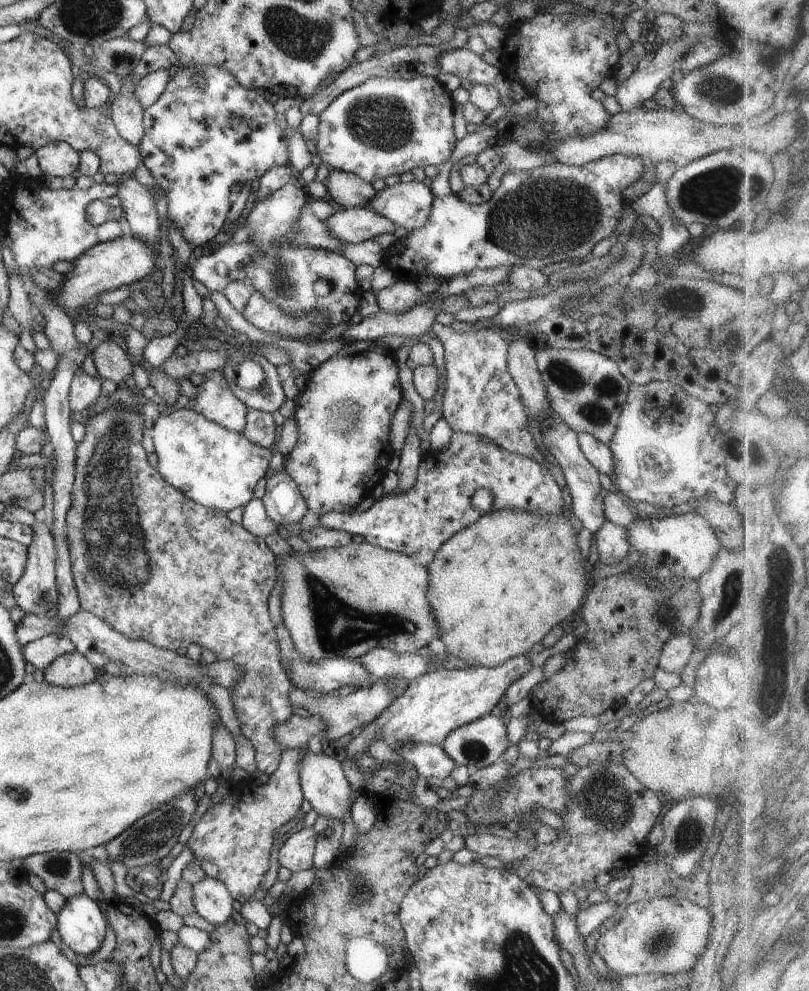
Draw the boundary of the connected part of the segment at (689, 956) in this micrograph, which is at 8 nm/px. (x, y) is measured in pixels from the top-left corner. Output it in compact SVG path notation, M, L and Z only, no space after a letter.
M674 896L637 901L623 908L623 917L611 928L604 929L595 948L608 968L616 975L674 975L690 972L706 948L711 925L711 912Z

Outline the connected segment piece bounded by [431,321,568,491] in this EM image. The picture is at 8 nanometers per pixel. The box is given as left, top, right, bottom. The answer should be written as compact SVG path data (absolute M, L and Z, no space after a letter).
M438 321L431 329L445 350L444 364L448 381L443 394L442 414L451 428L468 434L479 434L510 452L535 458L551 470L560 490L568 490L562 468L556 463L545 461L546 456L538 451L528 431L527 410L524 410L520 391L507 367L509 344L502 332L497 328L482 328L460 333Z

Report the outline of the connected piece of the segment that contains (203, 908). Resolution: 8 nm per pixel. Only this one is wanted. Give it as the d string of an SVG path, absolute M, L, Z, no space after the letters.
M206 875L193 884L195 911L210 924L222 924L237 909L228 887L221 880Z

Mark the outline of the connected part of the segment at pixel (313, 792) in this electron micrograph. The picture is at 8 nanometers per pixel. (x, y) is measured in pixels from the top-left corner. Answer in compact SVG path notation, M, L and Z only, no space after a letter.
M308 748L301 756L299 764L299 781L303 797L309 801L308 807L314 809L318 815L324 815L345 823L344 817L351 808L350 783L342 771L342 763L334 760L326 753L315 754Z

